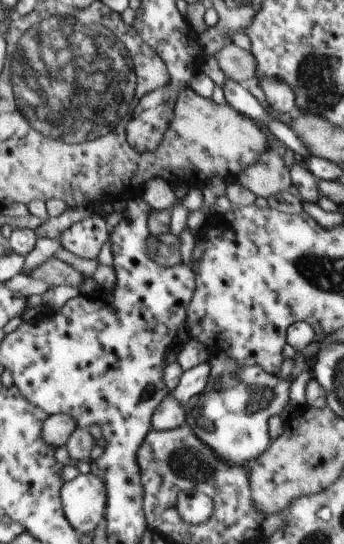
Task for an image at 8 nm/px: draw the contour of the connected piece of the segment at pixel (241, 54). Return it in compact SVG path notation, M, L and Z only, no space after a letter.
M233 43L224 46L215 54L215 59L227 79L244 85L246 81L256 78L258 70L254 55Z

